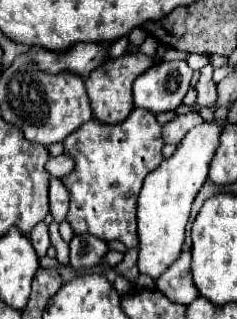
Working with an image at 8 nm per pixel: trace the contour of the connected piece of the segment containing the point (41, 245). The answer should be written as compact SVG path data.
M41 221L39 225L35 225L35 229L29 233L29 239L37 251L39 257L43 257L49 249L49 231L47 231L47 225Z

